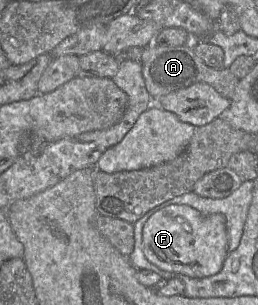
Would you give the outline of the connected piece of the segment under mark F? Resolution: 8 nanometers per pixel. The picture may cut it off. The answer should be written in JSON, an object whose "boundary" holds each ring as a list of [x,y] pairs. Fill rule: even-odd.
{"boundary":[[[188,205],[165,206],[156,211],[143,227],[143,253],[148,261],[164,271],[191,278],[217,274],[229,254],[228,242],[223,214],[203,215]]]}

